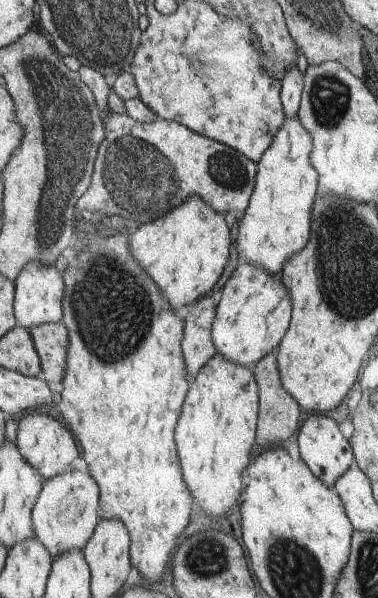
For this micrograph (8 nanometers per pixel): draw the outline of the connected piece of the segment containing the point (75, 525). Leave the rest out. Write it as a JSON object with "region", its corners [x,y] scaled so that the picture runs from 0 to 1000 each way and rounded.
{"region":[[[183,783],[122,801],[85,853],[95,898],[132,920],[140,933],[188,918],[222,918],[249,896],[262,873],[265,813],[238,788]]]}

